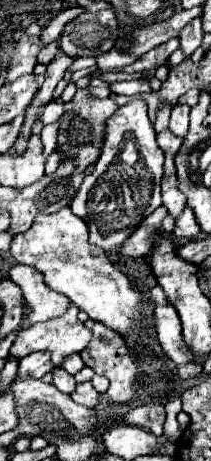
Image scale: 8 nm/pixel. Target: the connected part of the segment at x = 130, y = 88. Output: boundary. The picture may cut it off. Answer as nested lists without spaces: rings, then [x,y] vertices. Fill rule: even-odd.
[[[136,79],[136,81],[122,81],[122,83],[112,83],[112,92],[117,95],[138,95],[138,93],[150,93],[152,89],[150,89],[150,83],[146,83],[146,81],[140,81],[140,79]]]

